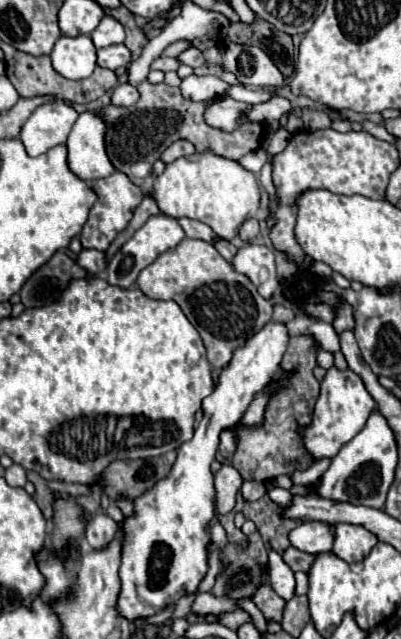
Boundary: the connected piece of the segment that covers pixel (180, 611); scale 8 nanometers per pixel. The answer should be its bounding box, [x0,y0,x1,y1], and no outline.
[172,594,195,619]

